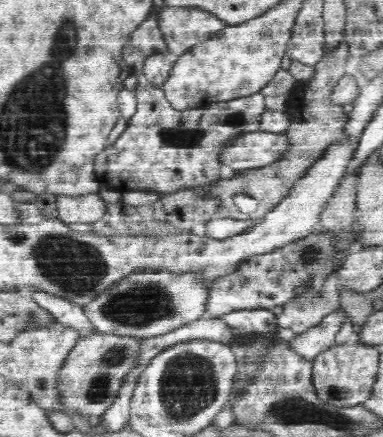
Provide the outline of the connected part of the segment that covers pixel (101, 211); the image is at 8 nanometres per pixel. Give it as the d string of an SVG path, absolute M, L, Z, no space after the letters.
M98 193L59 195L56 201L56 215L68 224L92 224L100 220L107 211L107 202L104 202Z

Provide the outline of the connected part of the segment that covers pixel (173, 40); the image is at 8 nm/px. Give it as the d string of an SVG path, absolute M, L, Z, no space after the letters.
M167 8L160 10L160 28L166 36L166 42L170 50L168 54L173 58L177 58L186 52L190 47L198 41L207 40L219 30L222 30L227 24L220 20L217 16L210 14L202 9L195 8Z

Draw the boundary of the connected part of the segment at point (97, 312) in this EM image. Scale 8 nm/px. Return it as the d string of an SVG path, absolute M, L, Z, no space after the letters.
M144 272L128 276L122 283L98 295L90 306L83 308L97 330L105 335L151 339L172 332L190 320L206 317L205 301L209 287L189 276L172 276L164 272Z

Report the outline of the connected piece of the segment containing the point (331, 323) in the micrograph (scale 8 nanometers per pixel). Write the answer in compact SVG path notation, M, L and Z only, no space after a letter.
M328 314L316 326L310 326L304 332L296 333L296 336L284 345L292 353L312 363L319 354L335 344L338 326L340 316Z

